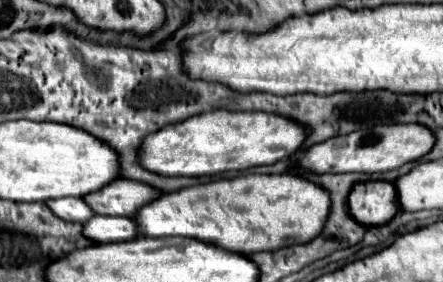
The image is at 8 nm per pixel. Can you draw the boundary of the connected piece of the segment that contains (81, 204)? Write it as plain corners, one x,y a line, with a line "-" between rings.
64,197
64,199
50,201
46,205
60,219
72,221
72,223
86,223
86,221
90,221
90,217
96,217
94,209
90,209
90,205
86,205
86,201
82,197

